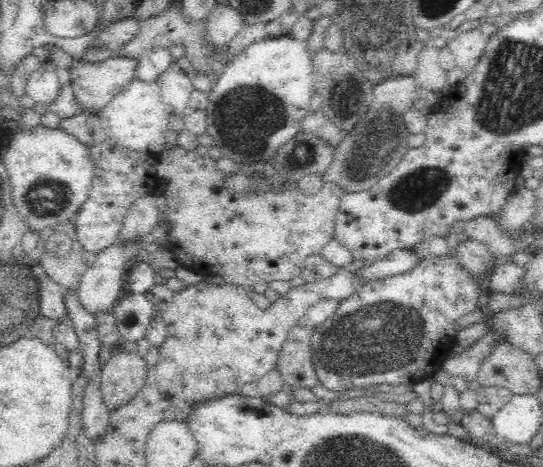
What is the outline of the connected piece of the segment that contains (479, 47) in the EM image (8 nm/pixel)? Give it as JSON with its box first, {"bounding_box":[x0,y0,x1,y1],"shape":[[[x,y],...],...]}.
{"bounding_box":[447,29,487,73],"shape":[[[479,29],[468,30],[447,42],[448,50],[456,55],[456,63],[467,73],[474,70],[486,50],[487,37]]]}

